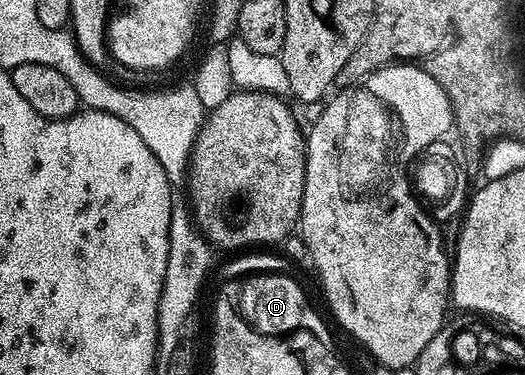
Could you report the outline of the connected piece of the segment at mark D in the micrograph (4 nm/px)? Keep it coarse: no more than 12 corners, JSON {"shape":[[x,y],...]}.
{"shape":[[286,272],[225,281],[222,298],[265,336],[332,338]]}

